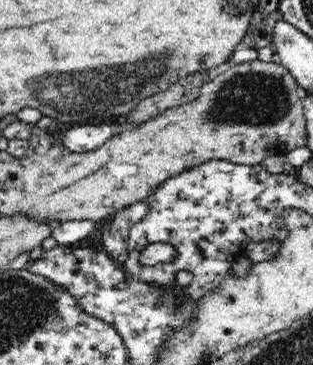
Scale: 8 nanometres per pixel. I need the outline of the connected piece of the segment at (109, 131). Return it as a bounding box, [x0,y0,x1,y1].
[61,124,119,153]

